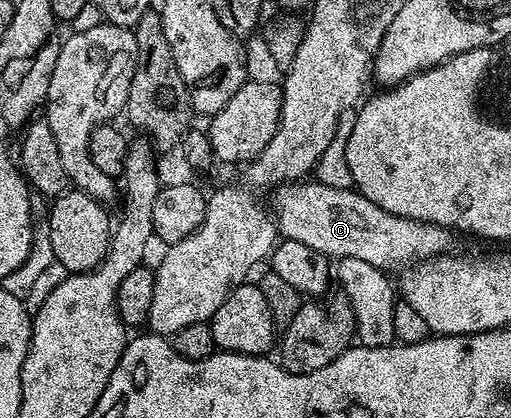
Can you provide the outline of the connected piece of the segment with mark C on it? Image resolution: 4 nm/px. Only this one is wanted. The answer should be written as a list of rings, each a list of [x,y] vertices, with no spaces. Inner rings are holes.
[[[313,180],[278,185],[272,194],[271,209],[284,240],[303,243],[330,259],[363,259],[371,263],[371,267],[379,267],[390,275],[400,274],[422,259],[450,252],[449,244],[454,234],[442,225],[426,225],[424,221],[396,217],[391,211],[383,211],[383,207],[375,207],[371,199],[352,187],[332,183],[320,185]]]

